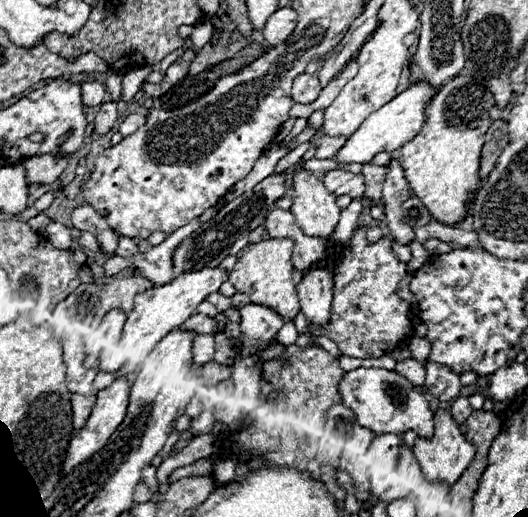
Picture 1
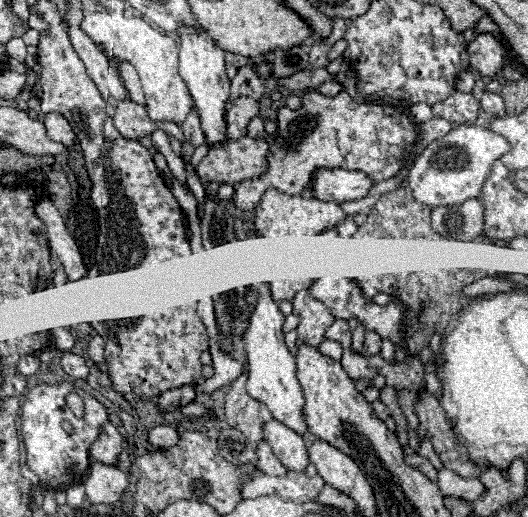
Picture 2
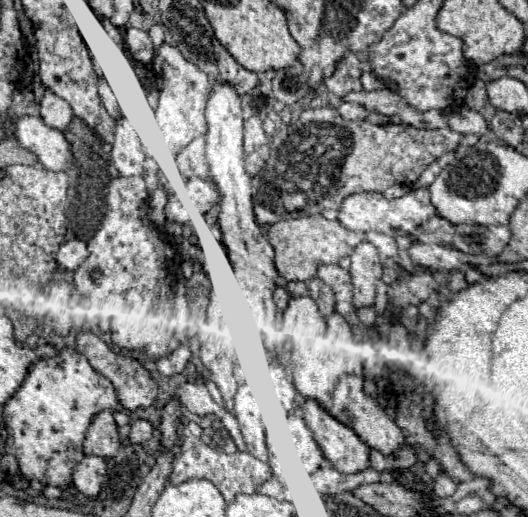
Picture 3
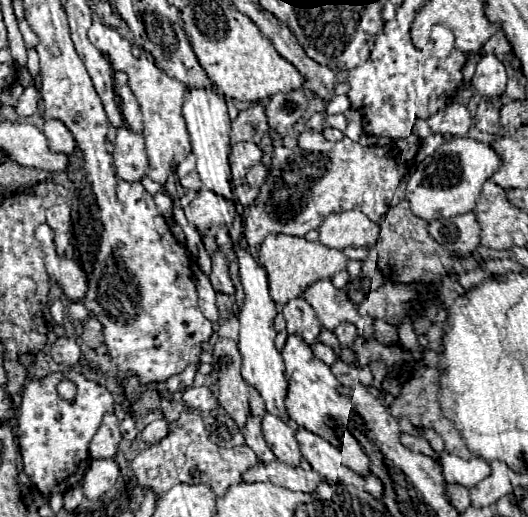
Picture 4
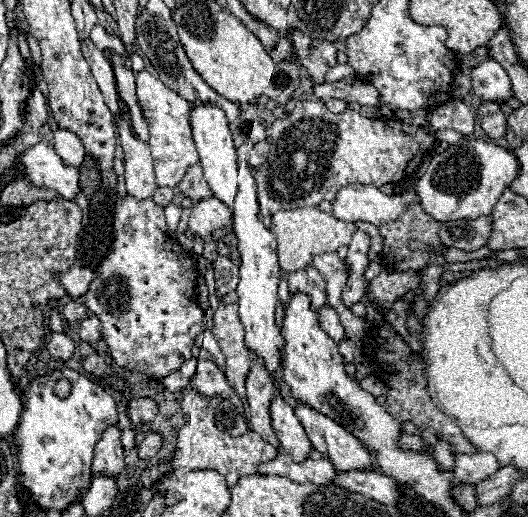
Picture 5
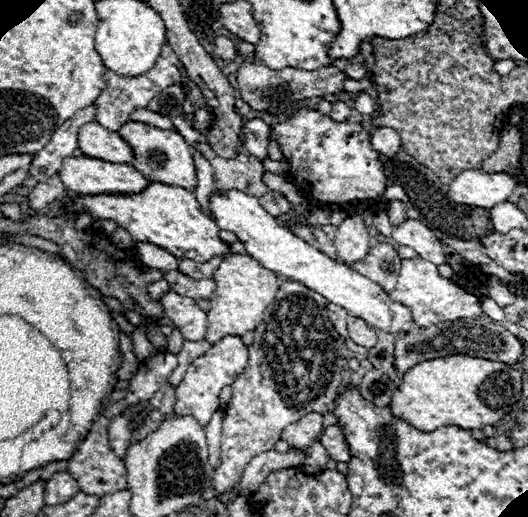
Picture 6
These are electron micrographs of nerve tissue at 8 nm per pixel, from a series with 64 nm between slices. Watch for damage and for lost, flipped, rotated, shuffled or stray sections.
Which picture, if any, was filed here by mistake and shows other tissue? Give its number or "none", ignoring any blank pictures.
none

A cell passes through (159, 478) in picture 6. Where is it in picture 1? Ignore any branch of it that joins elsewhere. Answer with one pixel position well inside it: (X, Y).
(382, 401)

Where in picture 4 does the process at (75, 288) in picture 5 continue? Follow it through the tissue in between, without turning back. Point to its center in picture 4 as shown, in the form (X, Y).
(71, 279)

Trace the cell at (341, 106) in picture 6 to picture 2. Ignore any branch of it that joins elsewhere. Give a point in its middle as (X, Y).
(96, 347)

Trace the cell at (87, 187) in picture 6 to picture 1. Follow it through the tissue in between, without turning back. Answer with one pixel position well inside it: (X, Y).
(109, 409)

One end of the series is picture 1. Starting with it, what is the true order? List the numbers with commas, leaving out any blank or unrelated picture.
1, 2, 4, 5, 3, 6

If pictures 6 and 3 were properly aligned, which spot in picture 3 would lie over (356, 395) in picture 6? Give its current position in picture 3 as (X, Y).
(303, 94)

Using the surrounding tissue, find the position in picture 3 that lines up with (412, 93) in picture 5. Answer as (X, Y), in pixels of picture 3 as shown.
(428, 103)

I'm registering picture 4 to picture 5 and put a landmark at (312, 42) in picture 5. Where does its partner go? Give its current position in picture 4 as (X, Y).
(317, 72)

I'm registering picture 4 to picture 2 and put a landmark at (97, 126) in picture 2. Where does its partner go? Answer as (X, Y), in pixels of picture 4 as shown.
(96, 140)

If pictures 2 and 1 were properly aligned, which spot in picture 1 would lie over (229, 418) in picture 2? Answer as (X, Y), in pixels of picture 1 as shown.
(107, 284)

